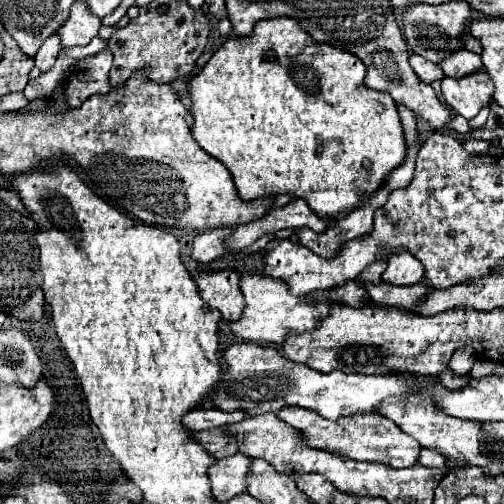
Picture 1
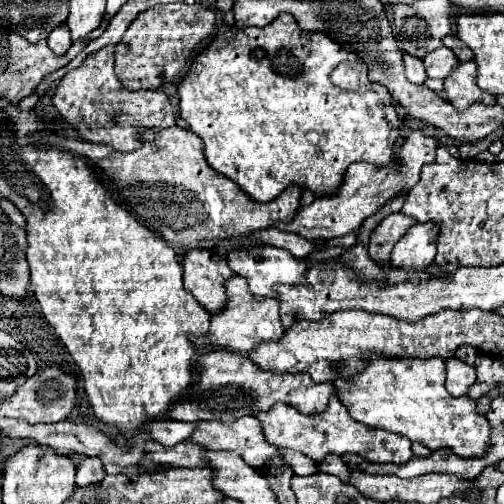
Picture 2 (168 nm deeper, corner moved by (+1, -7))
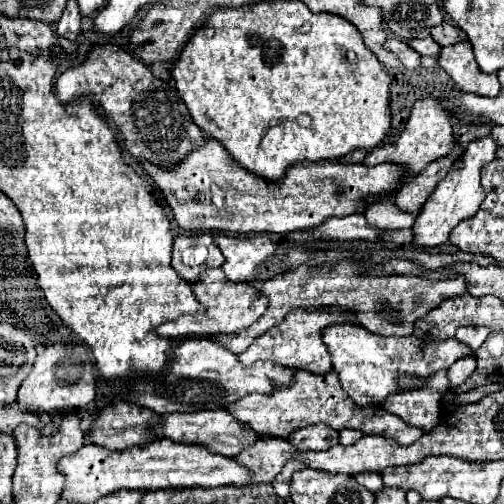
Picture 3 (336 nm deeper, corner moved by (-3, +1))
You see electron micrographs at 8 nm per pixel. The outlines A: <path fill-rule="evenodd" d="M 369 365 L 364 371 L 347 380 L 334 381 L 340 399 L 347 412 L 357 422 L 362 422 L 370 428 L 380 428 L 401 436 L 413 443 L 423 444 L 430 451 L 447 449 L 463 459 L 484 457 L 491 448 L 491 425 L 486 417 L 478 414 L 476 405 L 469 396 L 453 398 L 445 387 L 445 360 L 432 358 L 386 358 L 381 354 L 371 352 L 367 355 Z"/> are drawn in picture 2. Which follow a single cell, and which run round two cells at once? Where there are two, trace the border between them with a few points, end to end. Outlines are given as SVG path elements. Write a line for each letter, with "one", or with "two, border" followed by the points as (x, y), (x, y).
A: one

